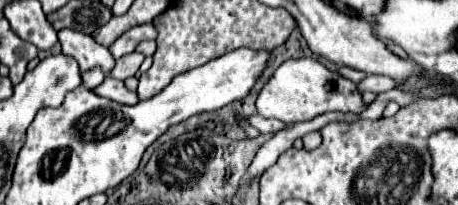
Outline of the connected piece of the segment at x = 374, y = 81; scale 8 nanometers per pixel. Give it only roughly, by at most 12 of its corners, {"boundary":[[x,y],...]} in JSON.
{"boundary":[[367,75],[357,83],[357,93],[381,93],[395,89],[389,77]]}

